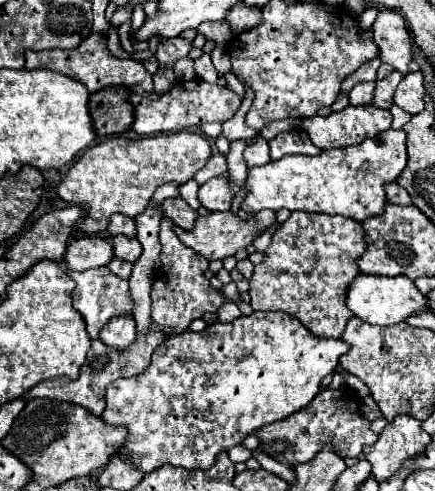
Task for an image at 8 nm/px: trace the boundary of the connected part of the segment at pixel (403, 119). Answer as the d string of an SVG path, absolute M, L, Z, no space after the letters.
M392 105L392 109L390 109L390 113L394 115L394 121L392 121L392 127L394 129L402 129L402 125L406 125L408 121L410 121L410 113L406 113L404 109L400 109L398 105Z

